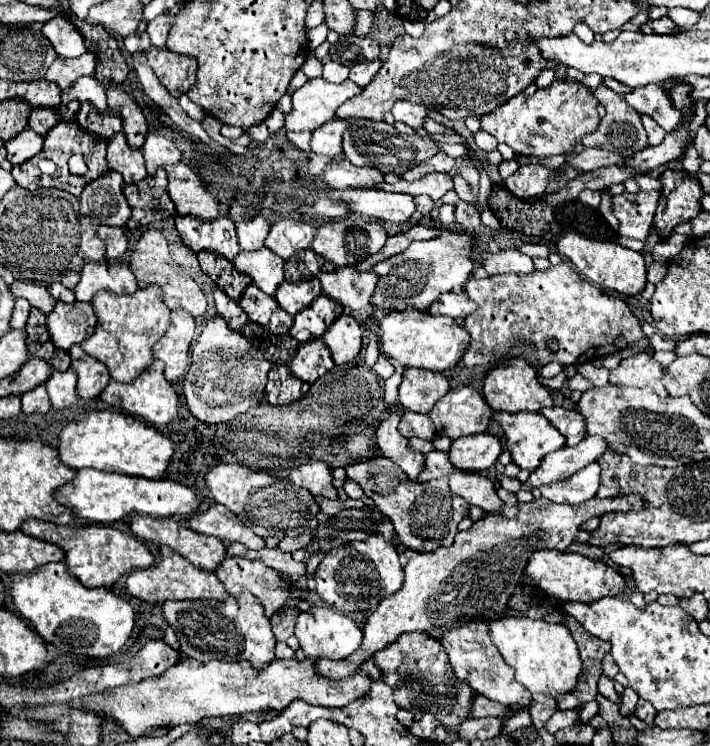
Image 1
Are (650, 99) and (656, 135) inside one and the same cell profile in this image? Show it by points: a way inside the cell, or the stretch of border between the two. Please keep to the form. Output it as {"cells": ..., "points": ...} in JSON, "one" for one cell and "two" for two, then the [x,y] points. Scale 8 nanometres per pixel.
{"cells":"two","points":[[640,114],[652,117],[652,120],[661,125],[667,133]]}

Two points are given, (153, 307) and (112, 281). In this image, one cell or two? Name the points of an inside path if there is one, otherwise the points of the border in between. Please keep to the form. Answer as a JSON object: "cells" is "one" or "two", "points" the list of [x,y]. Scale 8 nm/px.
{"cells":"two","points":[[91,302],[93,300],[93,297],[99,291],[102,290],[112,291],[117,295],[126,295],[136,293],[138,288]]}

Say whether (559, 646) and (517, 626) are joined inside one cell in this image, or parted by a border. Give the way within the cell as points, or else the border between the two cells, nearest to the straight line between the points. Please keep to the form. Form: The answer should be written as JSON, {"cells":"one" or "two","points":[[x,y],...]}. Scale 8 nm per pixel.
{"cells":"one","points":[[522,643]]}

